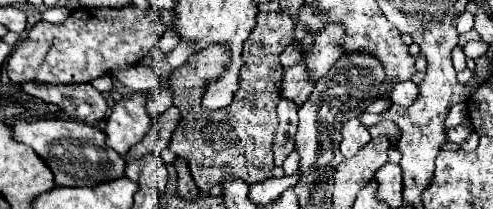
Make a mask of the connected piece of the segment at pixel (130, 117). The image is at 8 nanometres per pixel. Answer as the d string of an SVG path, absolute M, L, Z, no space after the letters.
M148 94L124 96L120 102L114 104L104 130L110 148L124 156L150 132L152 122L154 120L148 112Z

